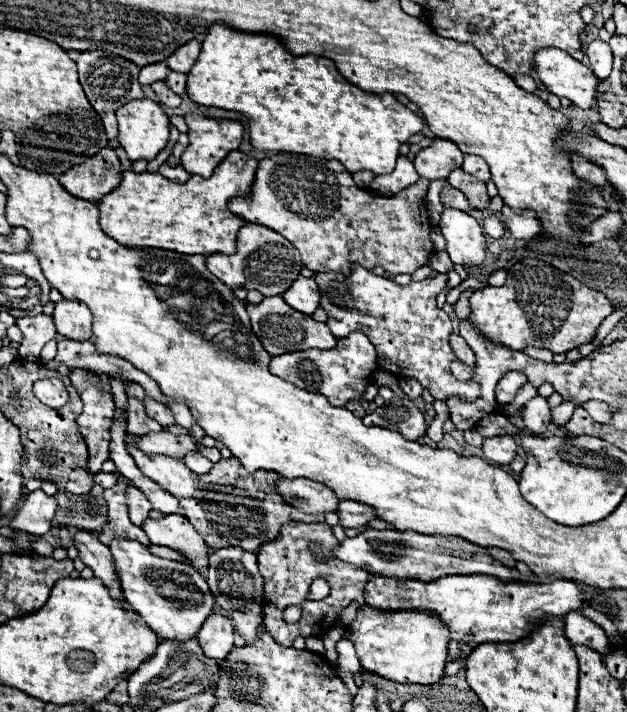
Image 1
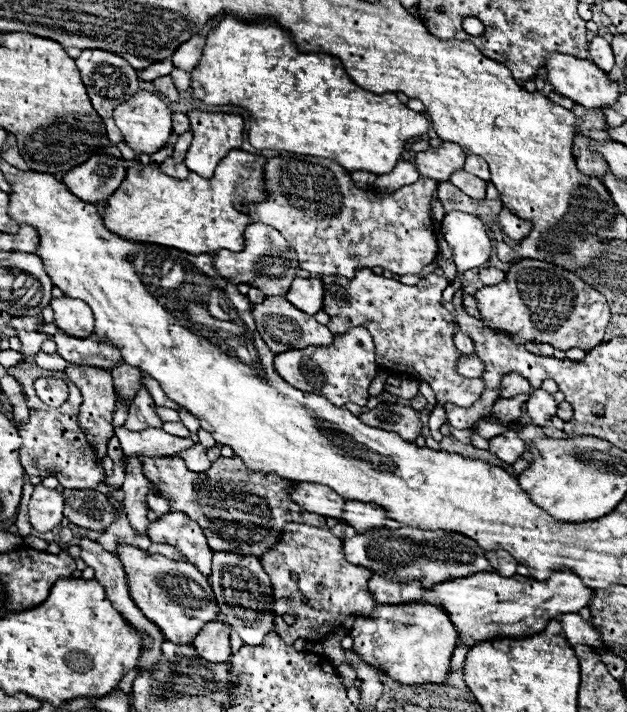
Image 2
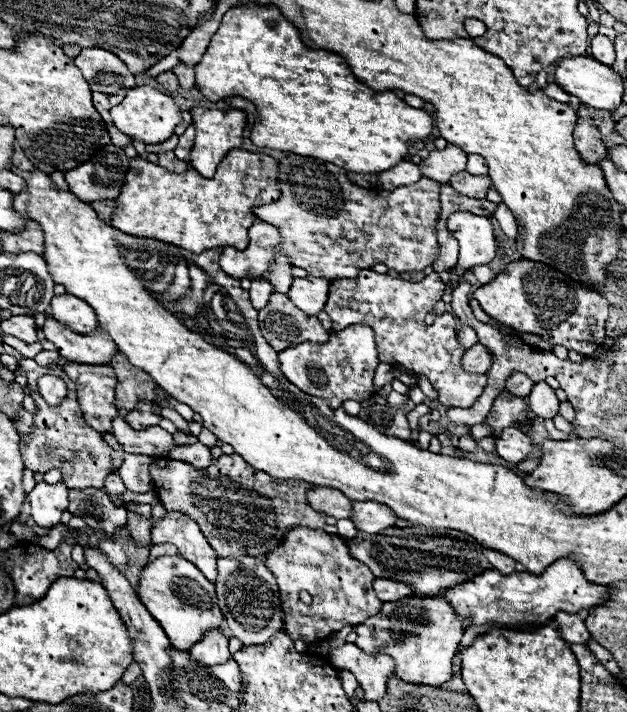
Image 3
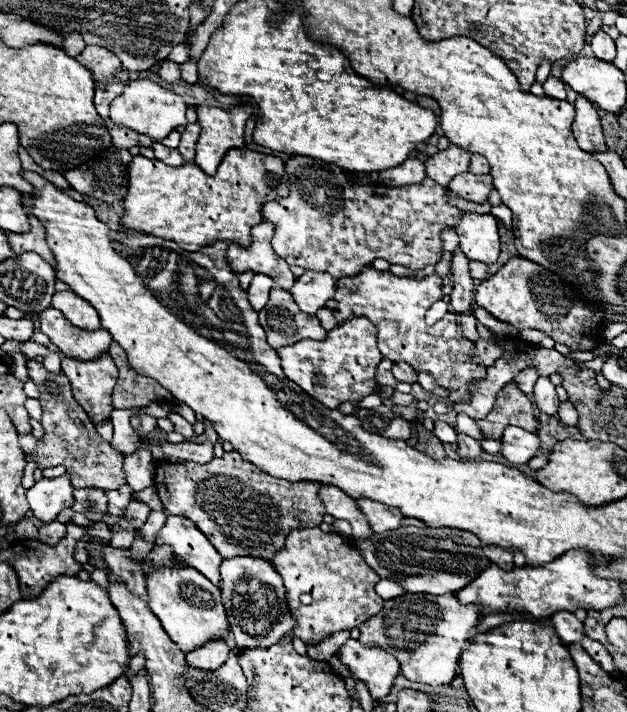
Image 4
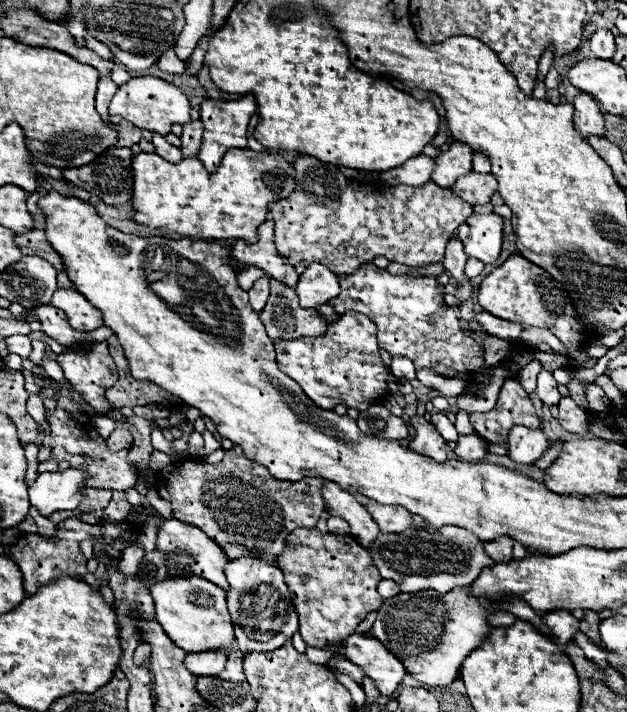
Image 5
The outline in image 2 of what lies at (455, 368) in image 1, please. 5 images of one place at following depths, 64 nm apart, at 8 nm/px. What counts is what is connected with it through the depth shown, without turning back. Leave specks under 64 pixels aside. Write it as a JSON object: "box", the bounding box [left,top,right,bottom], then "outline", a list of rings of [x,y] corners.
{"box":[456,354,482,378],"outline":[[[476,354],[472,356],[462,356],[458,362],[456,362],[456,370],[460,376],[464,378],[478,378],[480,372],[482,372],[482,364],[478,360]]]}

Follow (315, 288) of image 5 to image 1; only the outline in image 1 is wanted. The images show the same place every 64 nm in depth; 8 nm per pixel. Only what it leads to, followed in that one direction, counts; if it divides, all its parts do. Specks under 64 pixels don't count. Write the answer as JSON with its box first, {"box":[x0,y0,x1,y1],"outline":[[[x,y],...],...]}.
{"box":[282,276,320,314],"outline":[[[300,276],[292,286],[290,290],[286,290],[282,294],[282,298],[286,300],[288,306],[292,306],[294,310],[302,312],[302,314],[312,314],[318,304],[320,304],[320,294],[318,294],[318,286],[314,282],[314,278],[304,278]]]}

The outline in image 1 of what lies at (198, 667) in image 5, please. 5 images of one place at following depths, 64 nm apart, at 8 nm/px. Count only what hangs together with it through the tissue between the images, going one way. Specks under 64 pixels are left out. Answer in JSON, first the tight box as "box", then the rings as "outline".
{"box":[198,612,234,658],"outline":[[[212,612],[198,632],[198,642],[208,658],[226,658],[226,654],[234,646],[234,628],[230,618],[222,612]]]}

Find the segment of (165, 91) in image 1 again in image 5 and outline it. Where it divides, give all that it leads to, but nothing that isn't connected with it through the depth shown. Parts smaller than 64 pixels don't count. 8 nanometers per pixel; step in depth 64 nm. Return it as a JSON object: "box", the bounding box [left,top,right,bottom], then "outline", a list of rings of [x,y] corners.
{"box":[158,48,186,74],"outline":[[[168,48],[168,52],[158,60],[158,68],[162,72],[166,72],[166,74],[182,74],[184,72],[184,66],[186,64],[176,58],[176,54],[174,54],[172,48]]]}

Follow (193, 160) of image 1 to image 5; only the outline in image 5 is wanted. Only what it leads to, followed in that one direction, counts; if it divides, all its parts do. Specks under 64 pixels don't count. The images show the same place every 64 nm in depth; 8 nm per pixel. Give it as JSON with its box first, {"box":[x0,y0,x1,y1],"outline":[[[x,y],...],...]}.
{"box":[198,94,256,172],"outline":[[[252,94],[240,100],[230,100],[230,102],[218,102],[218,100],[208,98],[204,100],[204,104],[200,104],[200,120],[204,122],[204,138],[198,152],[198,160],[204,164],[208,172],[216,172],[226,150],[246,148],[246,128],[254,112],[256,112],[256,100]]]}

